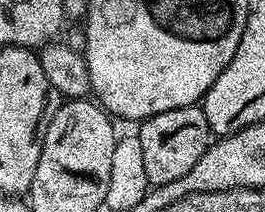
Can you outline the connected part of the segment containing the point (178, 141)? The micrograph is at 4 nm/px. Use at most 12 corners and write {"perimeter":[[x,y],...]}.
{"perimeter":[[198,105],[141,120],[151,187],[184,177],[212,142]]}

